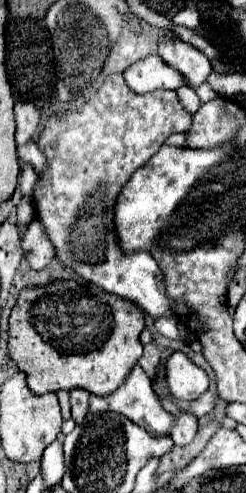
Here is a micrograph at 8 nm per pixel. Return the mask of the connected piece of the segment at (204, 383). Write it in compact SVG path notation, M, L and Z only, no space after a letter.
M176 351L166 363L166 381L170 393L180 401L198 399L210 385L210 377L204 369L194 365L184 353Z

